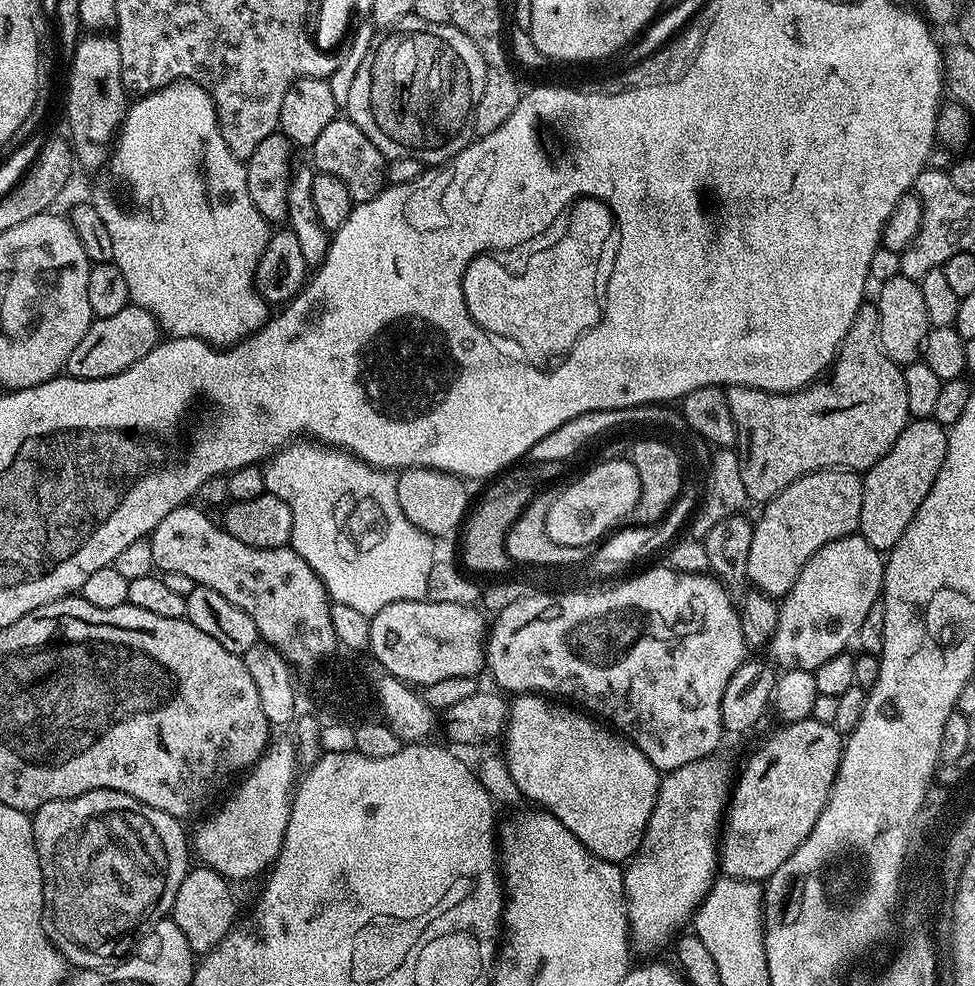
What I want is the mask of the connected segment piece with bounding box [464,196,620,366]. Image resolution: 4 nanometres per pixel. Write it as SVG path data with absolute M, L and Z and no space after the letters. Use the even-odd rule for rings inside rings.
M586 196L576 201L570 209L568 233L561 240L553 242L549 248L527 257L528 265L515 277L516 282L510 282L503 270L496 268L488 273L488 264L484 264L484 272L480 264L470 262L464 275L464 297L470 314L477 324L493 337L505 336L513 340L521 348L523 359L536 366L544 366L549 362L559 361L567 357L576 347L576 343L600 321L602 315L602 272L600 268L611 270L616 261L616 251L620 245L620 231L616 228L616 218L612 211L601 200ZM483 292L492 296L484 304Z

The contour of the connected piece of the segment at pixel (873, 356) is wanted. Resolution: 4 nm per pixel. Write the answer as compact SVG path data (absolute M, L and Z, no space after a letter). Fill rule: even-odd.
M866 302L860 308L859 314L856 315L856 321L850 326L846 338L840 343L840 350L836 354L830 371L821 376L819 380L813 380L811 384L806 385L805 388L799 388L796 392L763 392L757 388L747 388L746 386L733 384L727 389L727 393L728 401L730 402L730 412L734 414L734 422L736 423L738 444L742 449L742 463L740 466L742 470L742 486L746 486L746 494L749 501L752 502L755 502L755 500L760 500L759 502L773 500L783 488L790 486L790 482L802 478L808 472L820 472L824 468L839 468L841 470L867 470L872 468L888 453L890 446L894 446L894 442L902 434L902 430L908 425L910 419L908 407L906 406L904 373L901 365L894 363L884 353L882 338L880 337L878 310L875 303L872 302Z

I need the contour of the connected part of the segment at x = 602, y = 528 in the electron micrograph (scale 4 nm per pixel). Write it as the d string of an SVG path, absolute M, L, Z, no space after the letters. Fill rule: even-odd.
M628 458L604 460L589 472L582 473L573 484L567 484L560 488L558 498L554 499L546 514L546 531L558 546L592 546L603 541L617 525L631 517L640 497L638 470L634 470Z

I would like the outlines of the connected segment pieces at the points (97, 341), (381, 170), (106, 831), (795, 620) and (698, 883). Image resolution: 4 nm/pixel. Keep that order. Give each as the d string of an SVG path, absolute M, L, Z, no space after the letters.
M130 302L122 310L118 310L118 314L110 314L110 318L93 319L90 330L86 330L82 342L78 342L78 346L74 346L74 351L70 354L67 375L73 376L75 380L97 380L122 374L122 370L146 358L146 354L150 354L150 350L161 339L160 326L152 311Z
M337 118L318 134L310 152L314 158L313 165L317 171L334 174L351 194L355 203L370 201L385 187L385 170L387 157L382 155L377 146L363 134L358 126L347 118Z
M94 790L81 796L75 796L69 800L55 800L46 802L32 816L32 833L38 850L38 862L40 863L40 877L44 887L44 901L42 902L42 914L40 924L44 927L46 938L64 956L69 965L83 970L93 966L111 968L117 963L118 958L123 958L135 949L139 939L145 931L152 927L157 920L163 920L172 911L172 903L178 894L178 886L182 886L182 878L188 872L190 861L190 840L184 837L185 825L175 816L166 814L162 810L154 810L154 806L146 806L135 800L133 796L127 796L114 790Z
M859 534L838 538L822 546L822 550L802 566L802 574L779 601L778 630L772 635L771 659L781 669L801 668L813 673L822 662L845 651L848 643L859 637L862 622L866 614L870 614L870 606L881 599L884 562L882 553Z
M716 759L695 760L686 766L678 766L678 770L663 773L650 822L640 840L640 851L632 855L623 869L630 940L644 952L656 952L668 943L669 947L681 931L679 928L695 917L697 908L712 889L712 881L717 879L722 843L722 817L730 799L730 776L728 780L727 766Z

